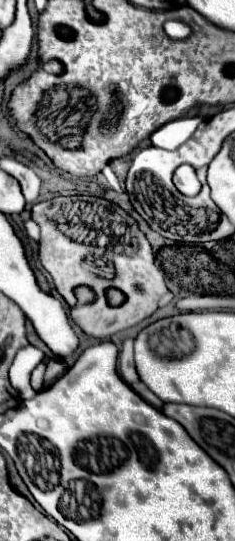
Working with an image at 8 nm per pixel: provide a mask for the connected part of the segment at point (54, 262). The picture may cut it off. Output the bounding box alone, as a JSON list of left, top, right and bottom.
[32,201,166,339]

